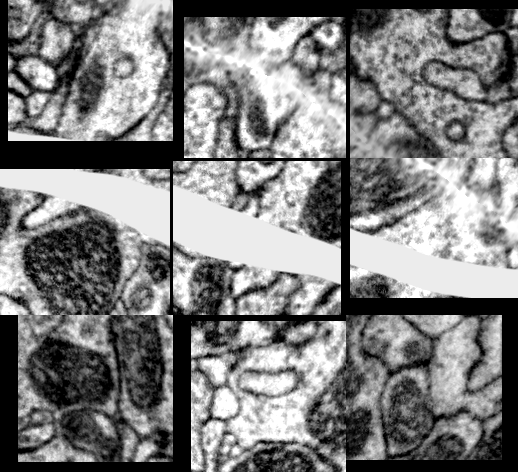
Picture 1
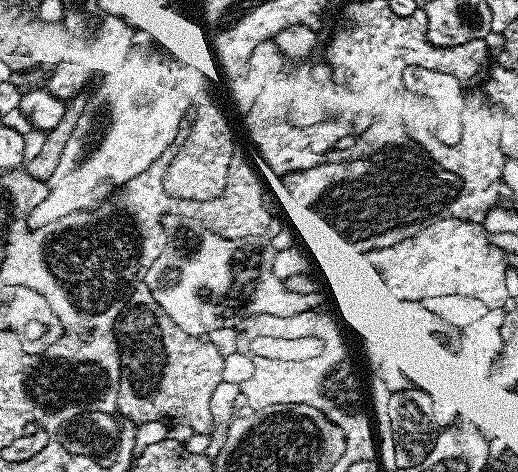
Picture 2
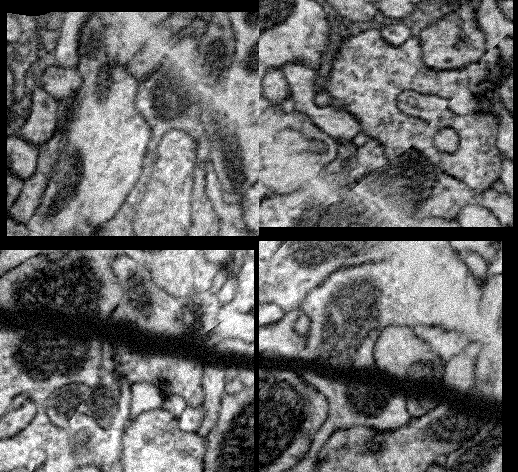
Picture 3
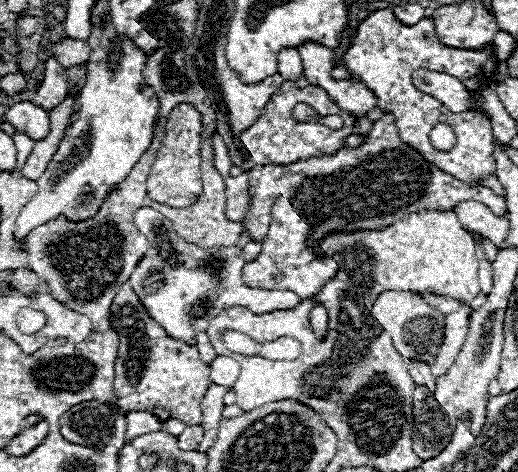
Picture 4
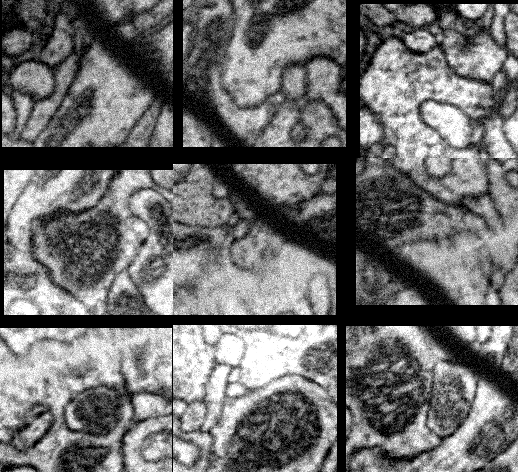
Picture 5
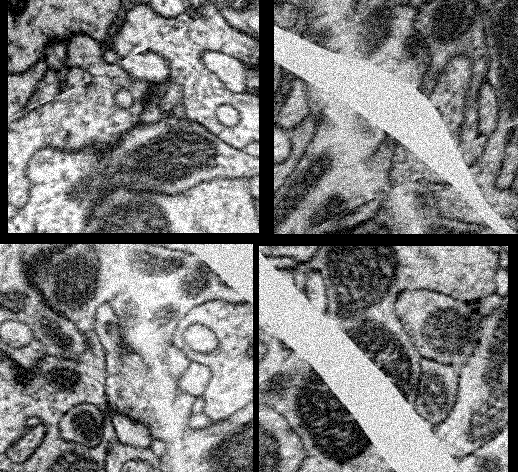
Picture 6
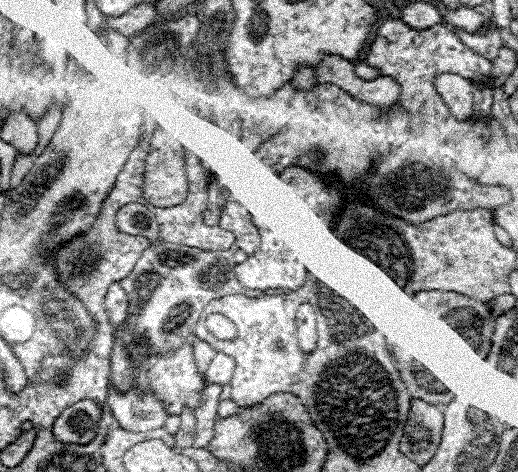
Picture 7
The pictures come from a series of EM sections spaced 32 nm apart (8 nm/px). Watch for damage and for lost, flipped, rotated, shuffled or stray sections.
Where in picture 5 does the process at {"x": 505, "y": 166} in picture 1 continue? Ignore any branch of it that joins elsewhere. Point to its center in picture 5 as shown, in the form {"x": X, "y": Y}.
{"x": 367, "y": 216}

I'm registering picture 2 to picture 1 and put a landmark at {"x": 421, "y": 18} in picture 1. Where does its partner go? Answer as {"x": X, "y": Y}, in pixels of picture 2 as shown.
{"x": 401, "y": 23}

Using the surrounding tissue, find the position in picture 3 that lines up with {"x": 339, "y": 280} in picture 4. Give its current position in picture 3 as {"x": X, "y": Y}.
{"x": 323, "y": 285}

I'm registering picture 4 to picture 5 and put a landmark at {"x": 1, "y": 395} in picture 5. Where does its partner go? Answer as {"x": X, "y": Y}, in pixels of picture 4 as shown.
{"x": 0, "y": 407}

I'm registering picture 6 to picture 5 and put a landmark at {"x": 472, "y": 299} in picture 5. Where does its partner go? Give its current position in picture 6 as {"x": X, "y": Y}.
{"x": 482, "y": 273}

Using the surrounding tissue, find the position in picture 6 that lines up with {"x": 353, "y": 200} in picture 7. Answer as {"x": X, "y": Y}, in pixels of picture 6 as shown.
{"x": 106, "y": 179}

